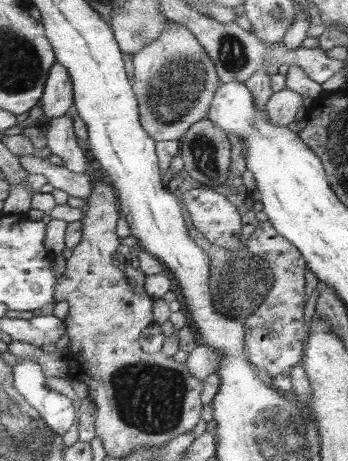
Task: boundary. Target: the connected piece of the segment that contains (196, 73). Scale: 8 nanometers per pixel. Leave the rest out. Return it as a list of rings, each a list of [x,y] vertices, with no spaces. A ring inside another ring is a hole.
[[[173,22],[157,41],[135,55],[133,62],[140,118],[155,141],[181,140],[196,122],[208,118],[215,93],[223,83],[215,61],[187,26]]]

